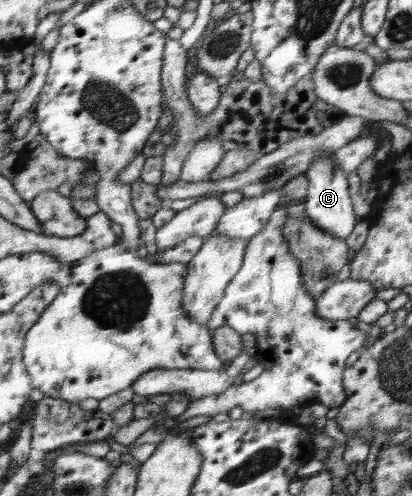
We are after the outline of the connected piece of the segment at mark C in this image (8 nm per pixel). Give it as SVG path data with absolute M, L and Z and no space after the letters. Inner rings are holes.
M333 154L315 158L305 172L308 186L307 196L304 200L304 212L317 228L323 228L325 232L335 236L337 240L345 240L353 232L357 218L355 218L353 204L349 198L347 174L341 168L335 168L335 164L331 164L331 155Z

